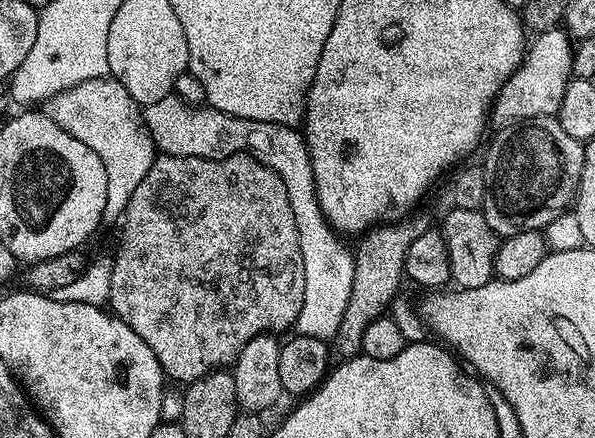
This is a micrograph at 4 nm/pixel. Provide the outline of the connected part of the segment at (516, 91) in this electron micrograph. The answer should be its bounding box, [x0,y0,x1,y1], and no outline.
[489,27,573,129]

